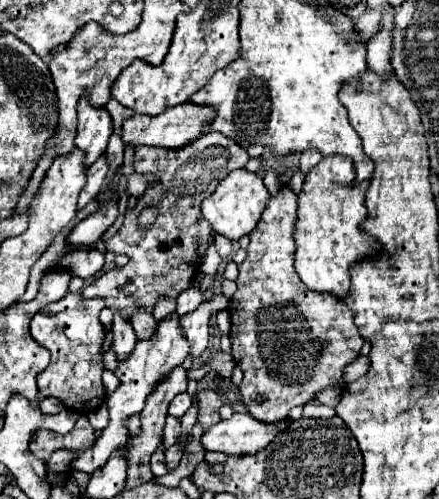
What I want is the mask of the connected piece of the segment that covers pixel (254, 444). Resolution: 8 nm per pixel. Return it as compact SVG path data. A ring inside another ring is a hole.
M233 414L229 420L221 420L217 426L211 426L201 436L201 444L205 450L231 456L257 454L265 450L275 436L287 430L287 426L289 420L261 422L251 414Z

